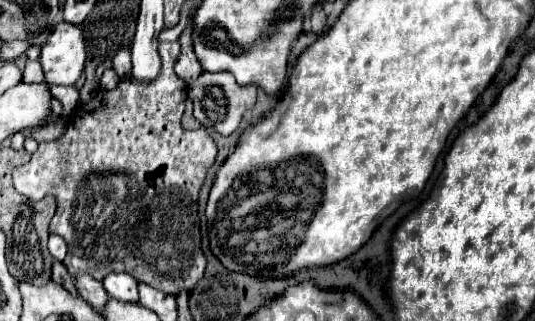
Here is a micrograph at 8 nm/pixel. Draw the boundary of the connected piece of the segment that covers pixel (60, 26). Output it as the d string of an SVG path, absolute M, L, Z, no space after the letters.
M65 21L57 23L39 57L45 81L53 85L75 85L85 71L85 61L83 29Z

